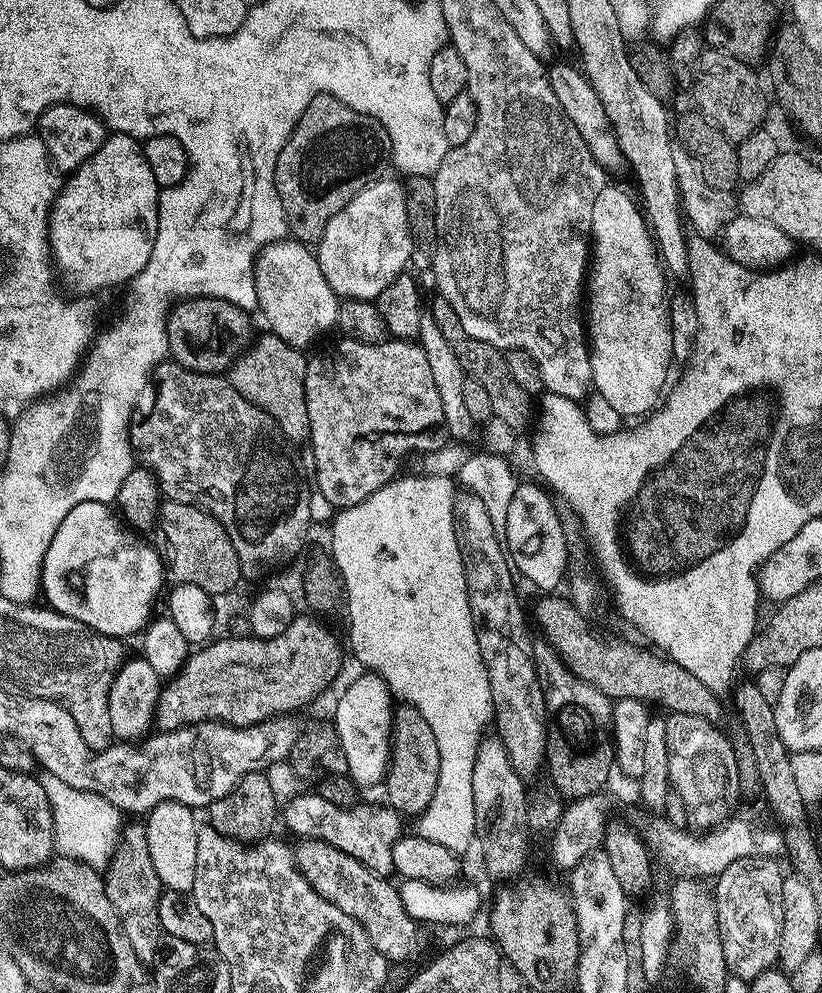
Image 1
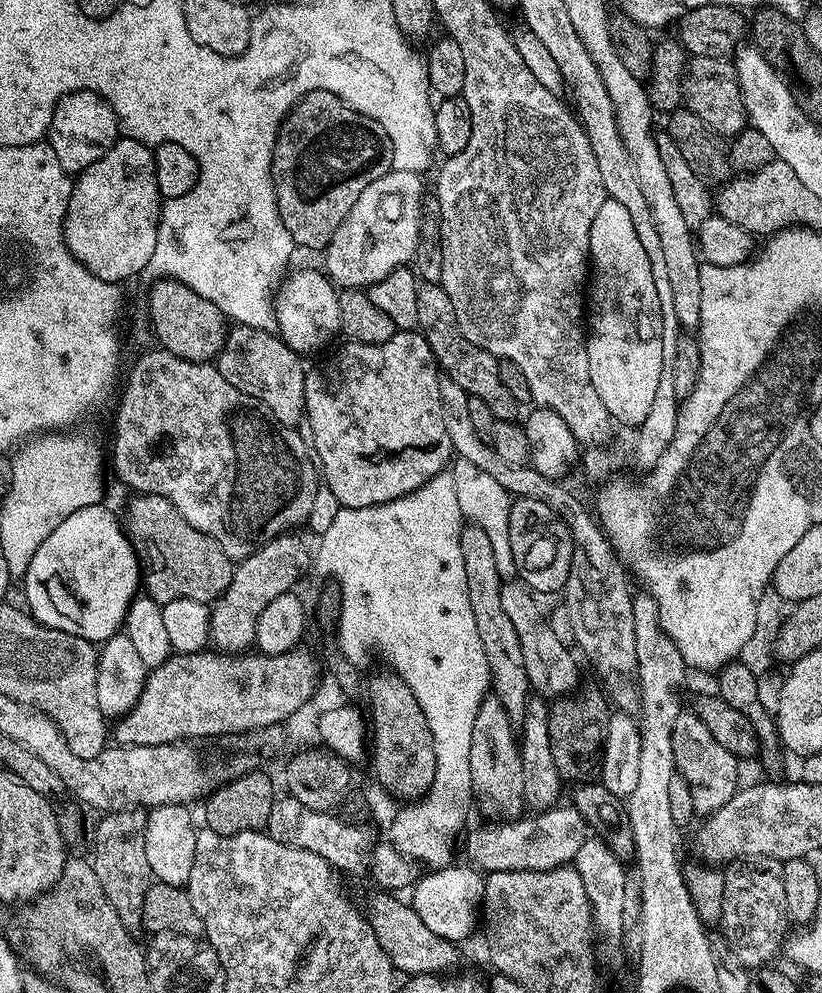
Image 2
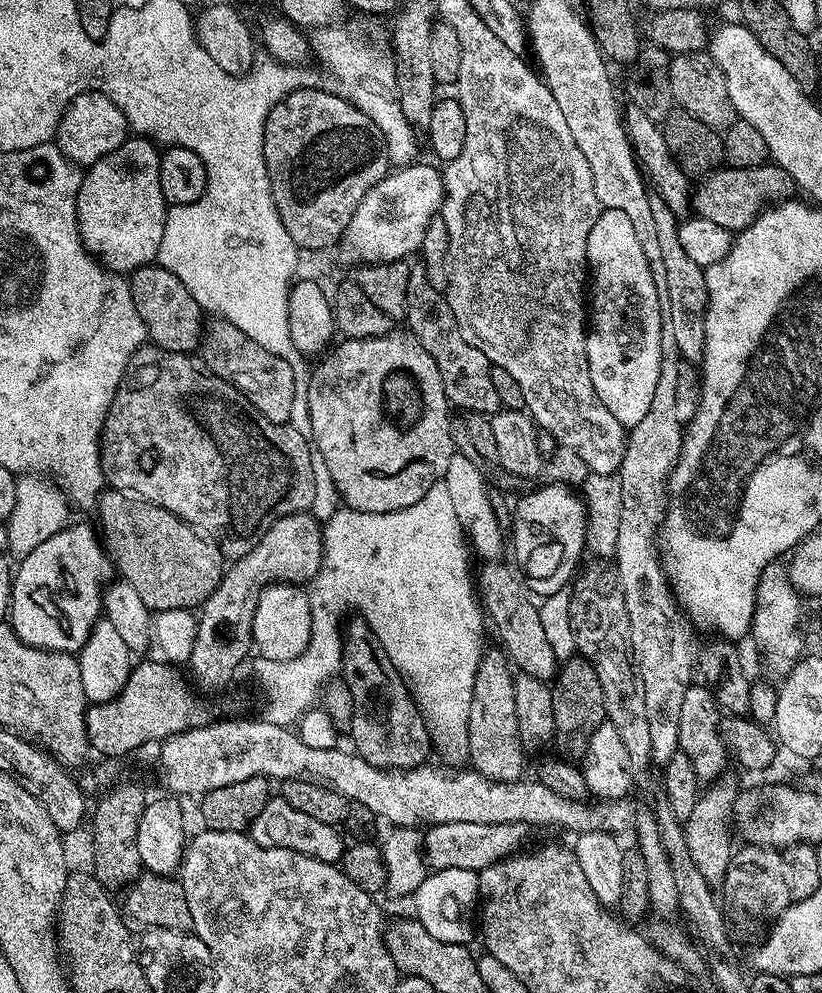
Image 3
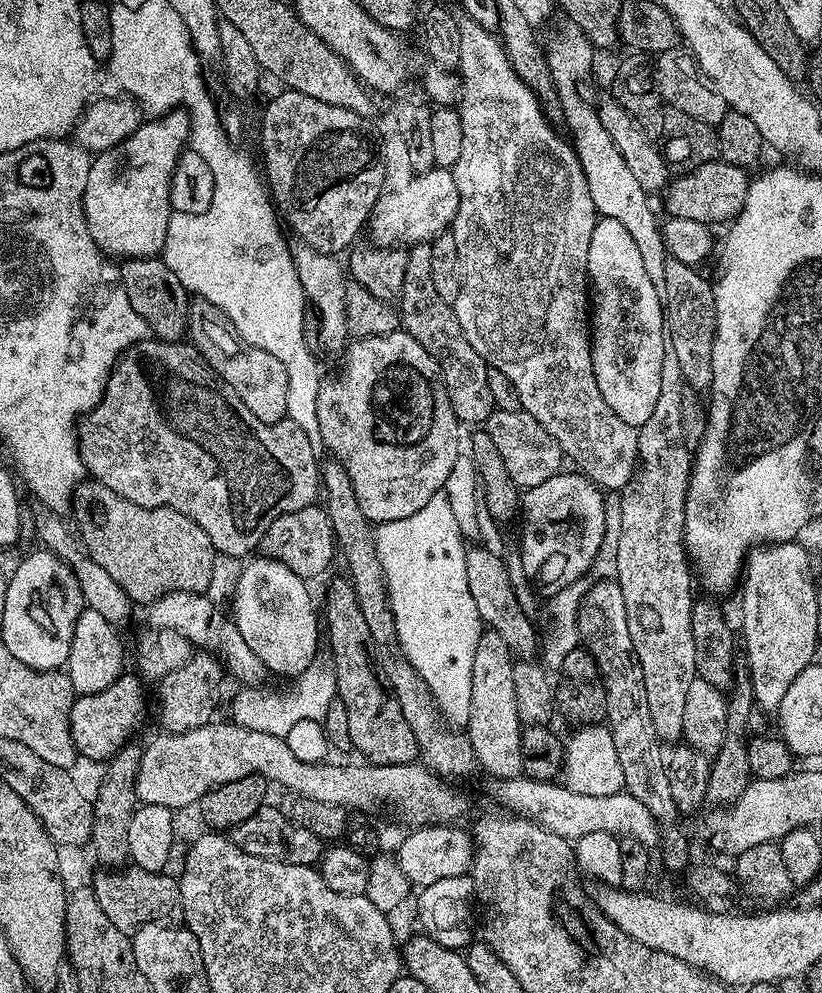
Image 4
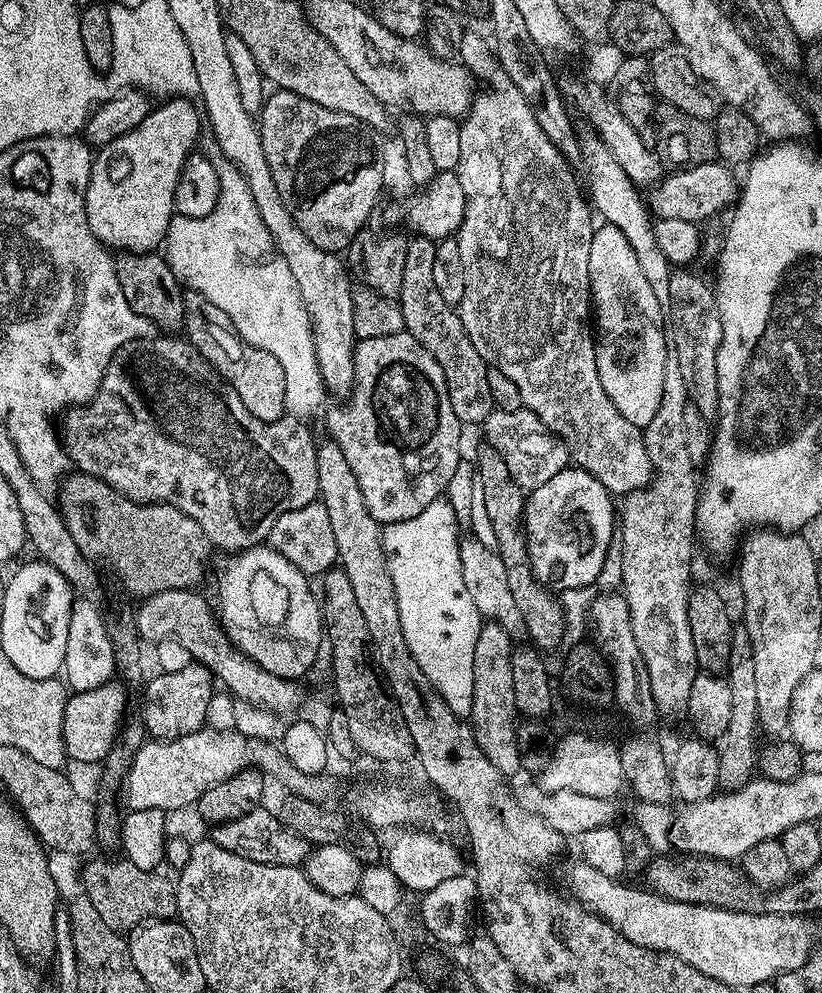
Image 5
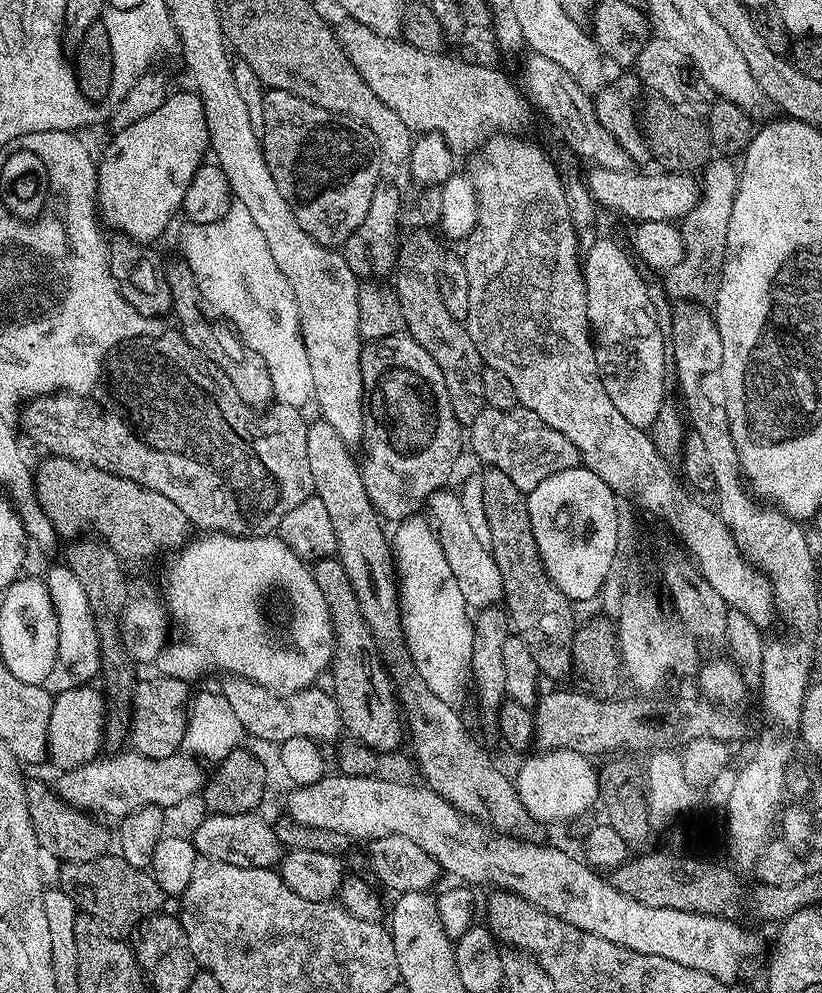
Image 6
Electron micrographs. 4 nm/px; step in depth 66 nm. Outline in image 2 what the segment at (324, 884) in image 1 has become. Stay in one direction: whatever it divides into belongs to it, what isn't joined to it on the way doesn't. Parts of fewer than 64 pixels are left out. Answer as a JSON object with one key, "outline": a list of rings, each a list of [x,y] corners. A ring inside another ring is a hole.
{"outline":[[[388,890],[377,891],[377,896],[369,902],[366,907],[368,921],[372,924],[374,934],[378,938],[378,946],[386,950],[393,969],[397,973],[414,976],[435,976],[437,974],[448,974],[460,964],[460,952],[455,943],[430,930],[422,918],[418,918],[416,911],[412,909],[411,903],[399,900],[399,895]]]}

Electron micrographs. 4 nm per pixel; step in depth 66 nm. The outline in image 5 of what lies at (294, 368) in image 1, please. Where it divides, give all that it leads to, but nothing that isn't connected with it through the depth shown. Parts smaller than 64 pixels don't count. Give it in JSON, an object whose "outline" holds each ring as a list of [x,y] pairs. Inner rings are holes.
{"outline":[[[191,290],[184,294],[182,332],[188,343],[196,347],[200,357],[215,368],[218,375],[232,387],[234,394],[238,394],[238,398],[242,398],[242,406],[246,406],[246,410],[250,410],[254,418],[269,424],[285,416],[286,378],[274,354],[266,354],[266,350],[258,350],[258,346],[246,343],[236,333],[236,327],[230,322],[230,318],[226,318],[226,314],[218,310],[218,306]]]}

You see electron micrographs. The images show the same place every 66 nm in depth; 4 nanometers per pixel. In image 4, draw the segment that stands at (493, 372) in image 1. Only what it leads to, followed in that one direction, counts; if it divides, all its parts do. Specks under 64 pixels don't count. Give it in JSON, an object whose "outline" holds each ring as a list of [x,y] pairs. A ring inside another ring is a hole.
{"outline":[[[431,243],[413,244],[407,249],[407,254],[406,278],[402,282],[402,294],[398,301],[403,331],[410,333],[420,343],[422,350],[426,350],[426,354],[430,354],[430,358],[434,358],[434,362],[440,367],[440,377],[444,379],[450,406],[454,406],[454,414],[461,425],[483,425],[495,409],[494,395],[490,394],[487,377],[490,365],[480,357],[478,350],[474,350],[474,346],[470,346],[470,342],[466,342],[462,326],[458,326],[453,305],[447,304],[434,286],[434,254]]]}

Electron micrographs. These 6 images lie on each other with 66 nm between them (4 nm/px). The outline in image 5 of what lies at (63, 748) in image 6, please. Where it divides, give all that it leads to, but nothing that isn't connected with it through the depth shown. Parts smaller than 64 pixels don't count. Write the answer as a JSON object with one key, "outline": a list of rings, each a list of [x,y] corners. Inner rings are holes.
{"outline":[[[113,678],[94,690],[69,695],[64,711],[64,751],[69,761],[99,765],[107,758],[125,717],[124,692],[125,685]]]}

